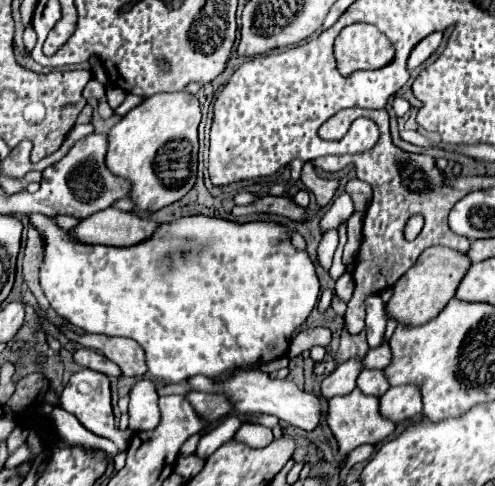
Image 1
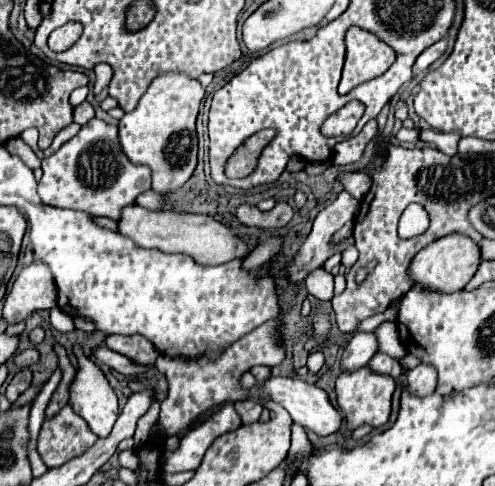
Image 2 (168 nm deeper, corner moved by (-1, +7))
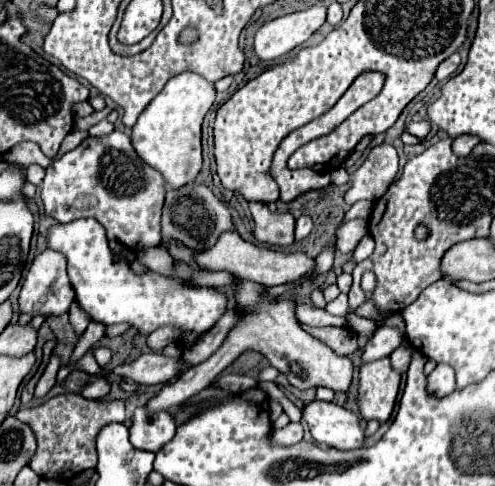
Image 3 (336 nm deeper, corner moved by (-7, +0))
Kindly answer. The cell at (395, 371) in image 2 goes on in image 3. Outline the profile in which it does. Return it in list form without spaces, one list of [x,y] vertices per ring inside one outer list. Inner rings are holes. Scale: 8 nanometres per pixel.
[[[397,348],[391,356],[391,366],[399,372],[399,374],[405,374],[407,372],[407,366],[409,366],[409,360],[411,360],[411,348]]]

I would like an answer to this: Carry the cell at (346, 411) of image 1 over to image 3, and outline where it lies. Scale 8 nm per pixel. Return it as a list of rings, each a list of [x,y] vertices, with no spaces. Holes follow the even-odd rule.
[[[387,358],[361,366],[357,406],[367,422],[377,420],[379,424],[385,424],[389,420],[399,392],[399,382],[401,376],[391,368]]]

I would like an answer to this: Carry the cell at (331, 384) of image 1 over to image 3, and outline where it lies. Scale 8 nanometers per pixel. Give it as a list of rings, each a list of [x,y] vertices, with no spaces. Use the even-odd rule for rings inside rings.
[[[387,326],[377,328],[361,354],[361,362],[365,364],[365,362],[391,356],[391,352],[401,344],[401,340],[403,340],[403,334],[397,328],[387,328]]]

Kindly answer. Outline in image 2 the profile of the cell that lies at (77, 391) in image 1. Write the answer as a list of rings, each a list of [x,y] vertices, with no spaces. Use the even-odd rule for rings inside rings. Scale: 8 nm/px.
[[[74,344],[79,371],[71,385],[69,405],[87,421],[97,437],[107,437],[119,415],[117,397],[109,387],[105,375],[85,357],[80,345]]]

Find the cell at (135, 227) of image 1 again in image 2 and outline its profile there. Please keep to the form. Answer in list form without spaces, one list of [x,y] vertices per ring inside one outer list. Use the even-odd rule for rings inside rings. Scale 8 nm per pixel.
[[[129,205],[123,209],[119,221],[119,233],[133,239],[141,247],[155,247],[165,253],[185,253],[191,255],[201,265],[221,265],[233,259],[245,259],[251,253],[251,247],[241,241],[231,227],[209,215],[193,213],[173,213],[173,211],[149,211],[139,205]]]

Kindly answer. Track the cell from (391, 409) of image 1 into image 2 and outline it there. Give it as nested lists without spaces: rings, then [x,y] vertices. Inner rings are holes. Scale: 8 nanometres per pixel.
[[[417,365],[415,369],[409,369],[405,373],[405,377],[399,377],[401,387],[407,387],[413,395],[431,395],[437,389],[437,369],[433,369],[433,365]]]

